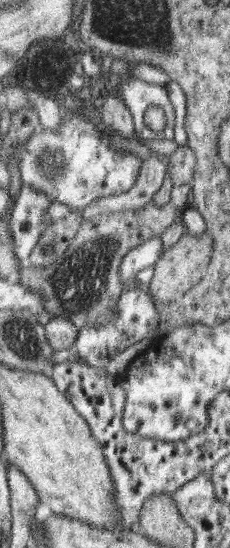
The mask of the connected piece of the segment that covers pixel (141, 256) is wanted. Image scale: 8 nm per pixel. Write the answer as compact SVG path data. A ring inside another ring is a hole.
M153 236L143 244L133 248L121 262L120 276L128 285L136 283L136 275L142 269L154 266L164 252L162 236Z

